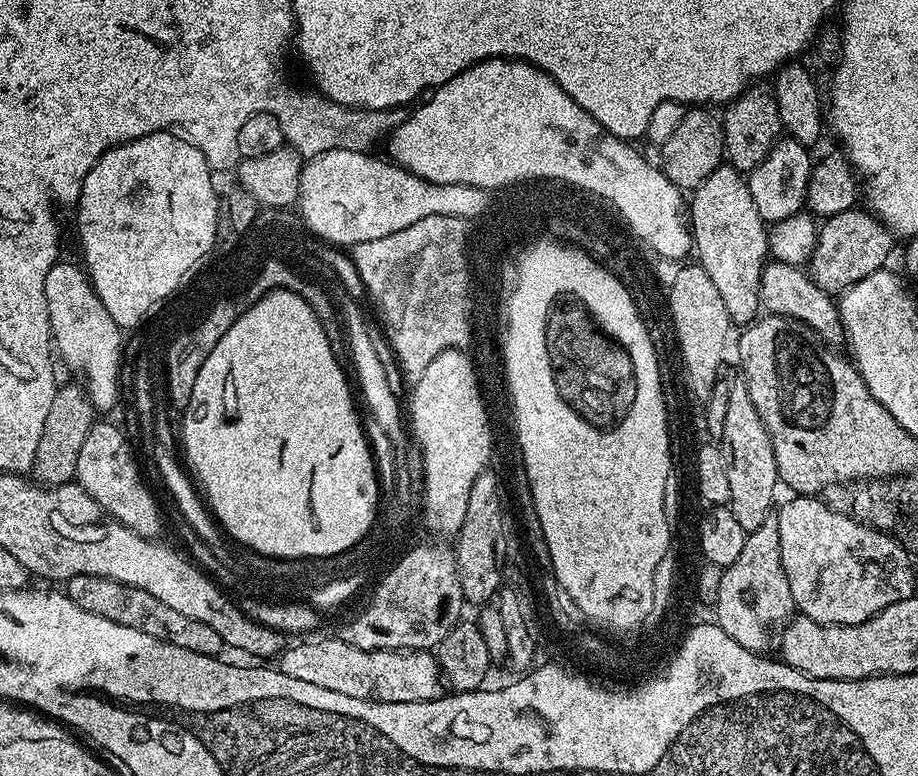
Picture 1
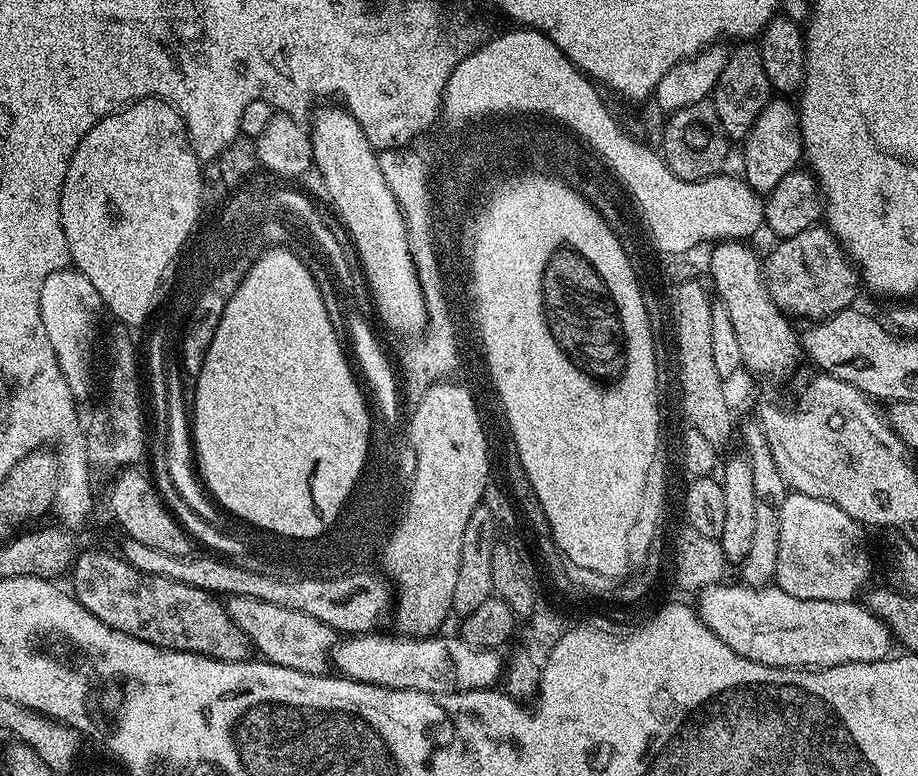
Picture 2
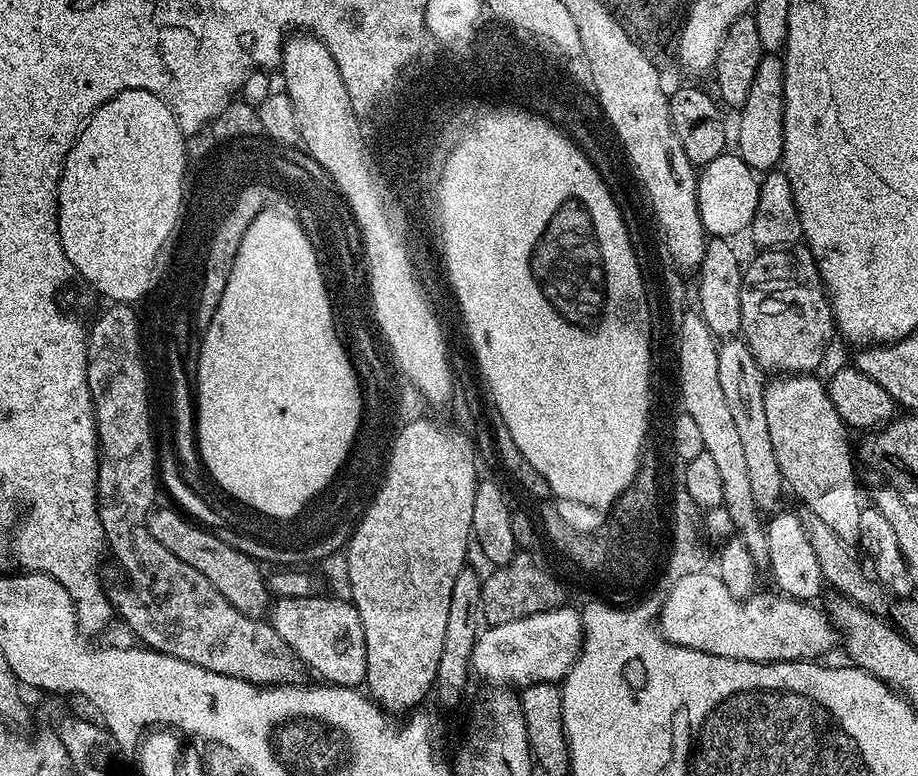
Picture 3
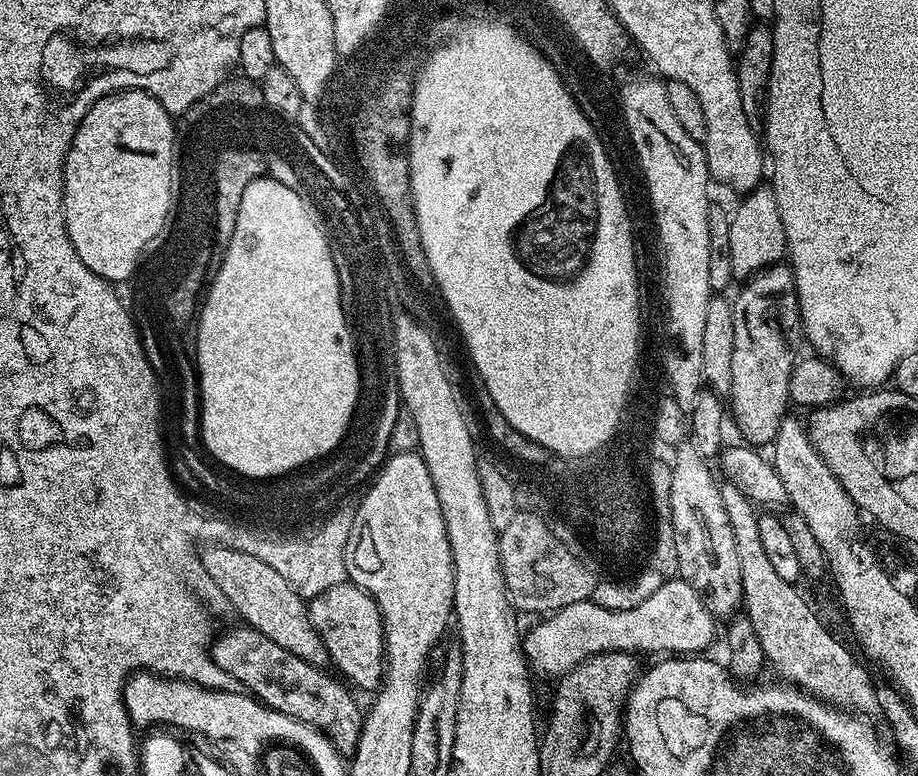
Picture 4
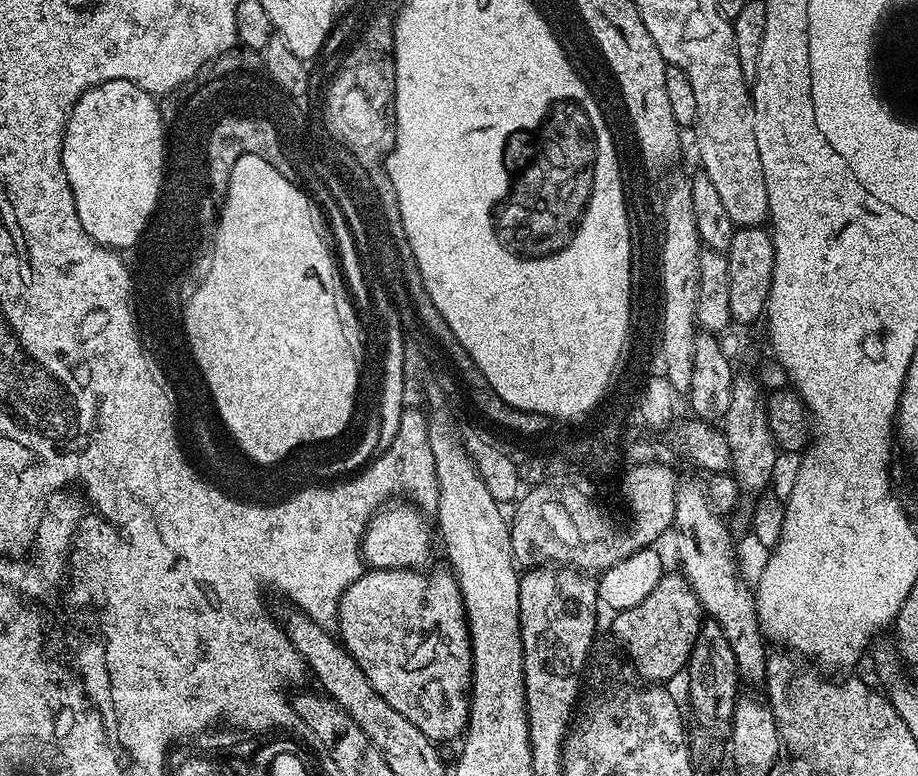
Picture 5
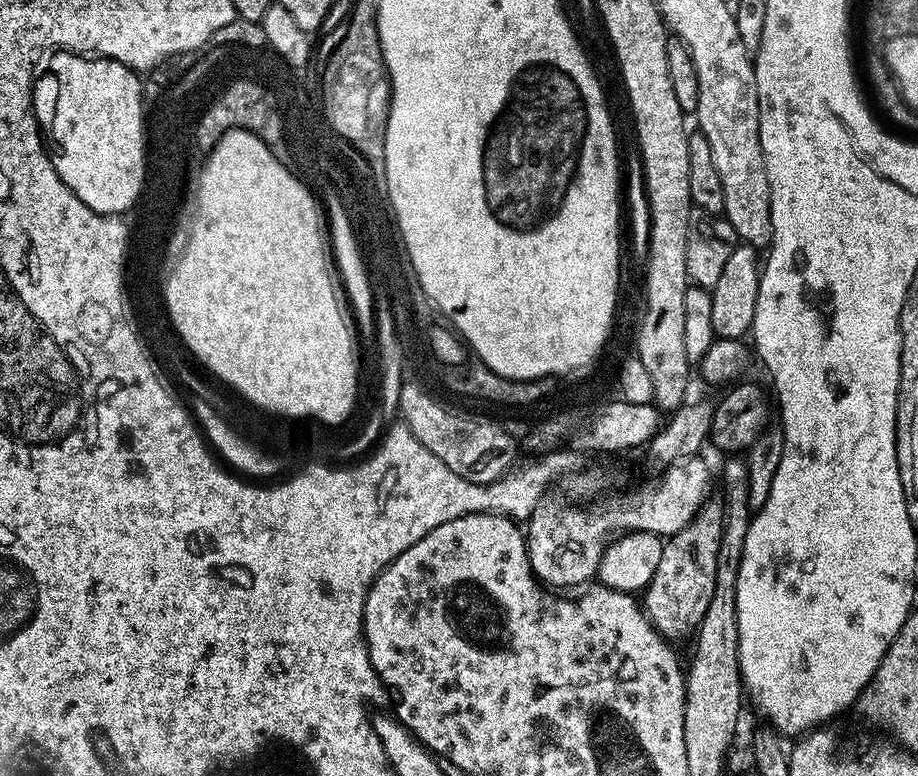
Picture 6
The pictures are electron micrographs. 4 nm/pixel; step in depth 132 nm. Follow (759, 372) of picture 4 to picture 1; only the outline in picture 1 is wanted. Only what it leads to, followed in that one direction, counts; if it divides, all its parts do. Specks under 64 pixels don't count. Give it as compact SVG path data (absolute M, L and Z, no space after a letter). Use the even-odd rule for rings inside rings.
M853 206L842 210L819 225L816 247L810 257L810 275L813 282L829 294L839 293L866 274L879 271L887 265L884 263L892 248L893 233L871 211L861 208Z

